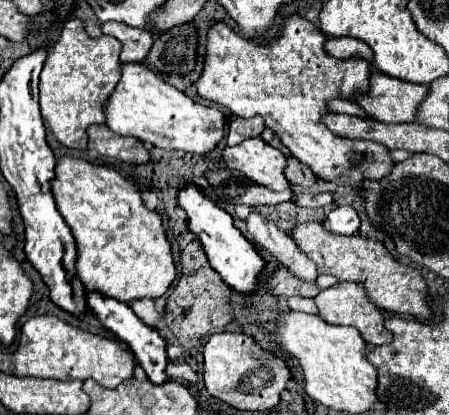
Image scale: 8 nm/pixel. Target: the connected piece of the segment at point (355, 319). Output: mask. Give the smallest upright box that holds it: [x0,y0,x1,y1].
[315,283,391,345]

